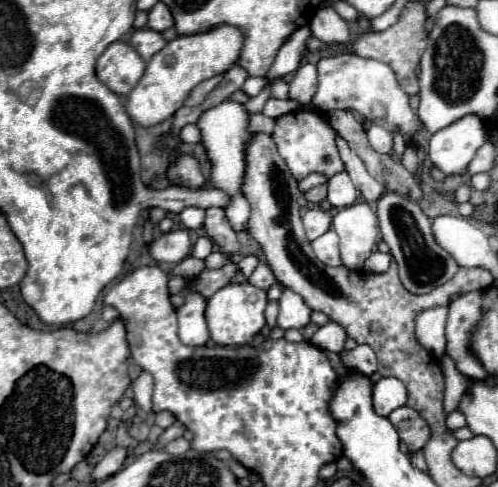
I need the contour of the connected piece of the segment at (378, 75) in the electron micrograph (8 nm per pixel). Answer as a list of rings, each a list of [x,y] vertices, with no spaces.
[[[338,53],[318,61],[318,91],[312,103],[324,113],[330,109],[358,111],[358,115],[376,125],[382,125],[386,131],[400,131],[408,137],[416,135],[422,127],[416,111],[410,107],[408,95],[400,89],[396,73],[390,69],[390,65],[374,59],[362,59],[352,53]]]

